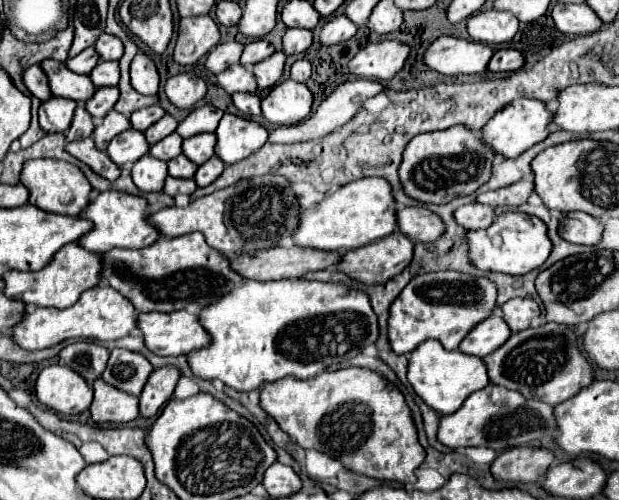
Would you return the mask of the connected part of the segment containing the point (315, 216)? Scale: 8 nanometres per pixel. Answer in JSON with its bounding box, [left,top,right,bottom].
[288,177,398,251]

